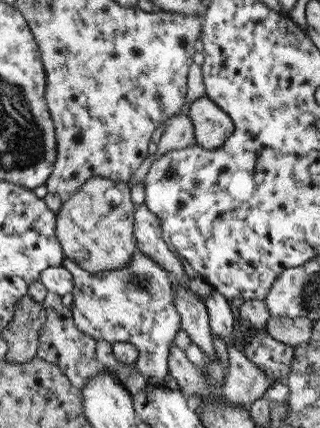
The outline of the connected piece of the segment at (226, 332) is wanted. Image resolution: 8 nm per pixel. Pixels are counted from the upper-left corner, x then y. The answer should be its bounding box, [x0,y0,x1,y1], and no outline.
[204,288,237,348]

